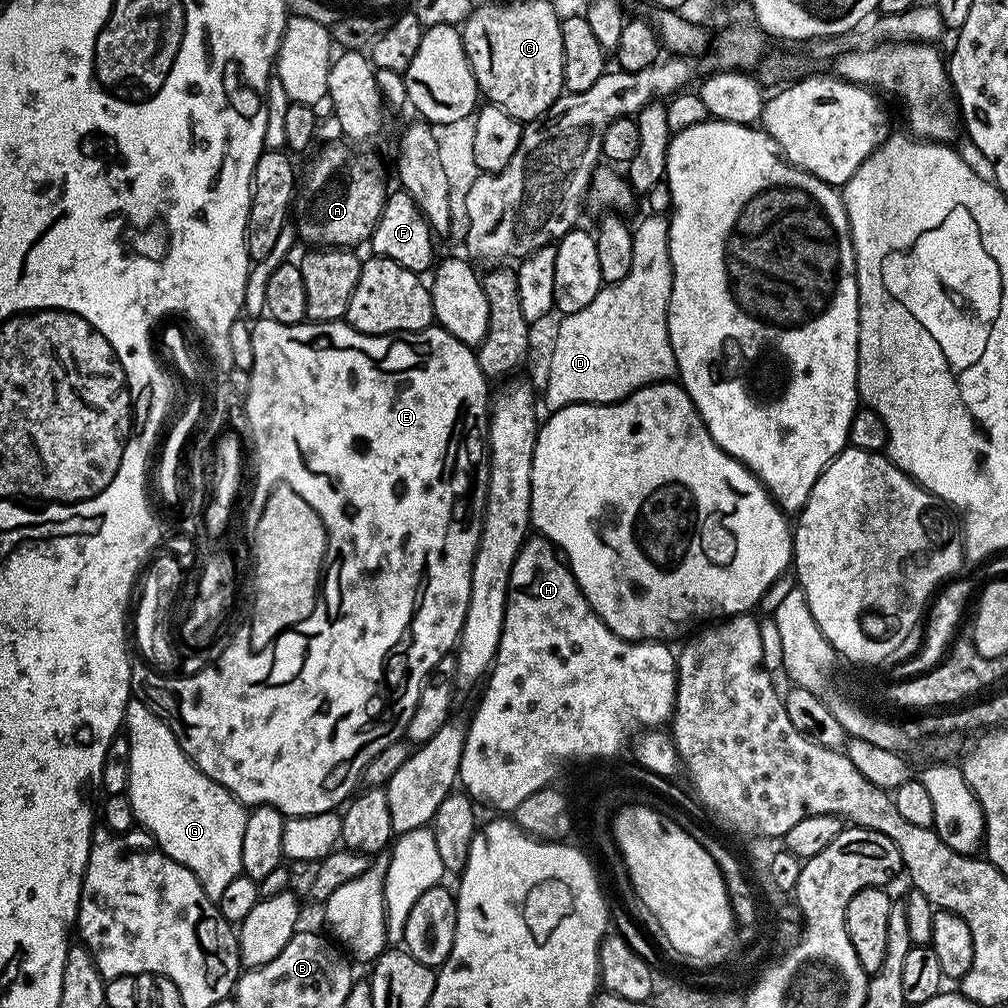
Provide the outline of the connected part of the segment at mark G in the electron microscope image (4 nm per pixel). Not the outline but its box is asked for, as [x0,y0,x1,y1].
[123,699,248,902]

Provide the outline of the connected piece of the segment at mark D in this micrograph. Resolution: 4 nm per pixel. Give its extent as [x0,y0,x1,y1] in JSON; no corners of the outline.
[542,214,677,409]

